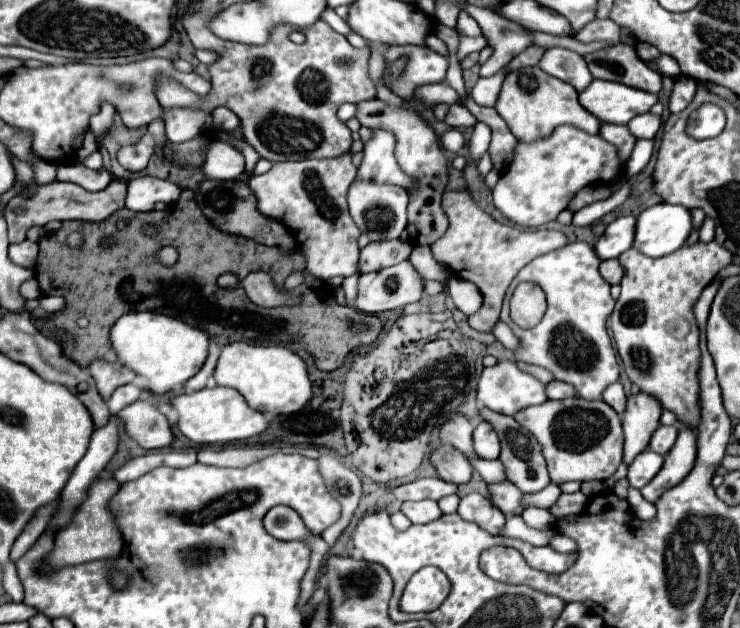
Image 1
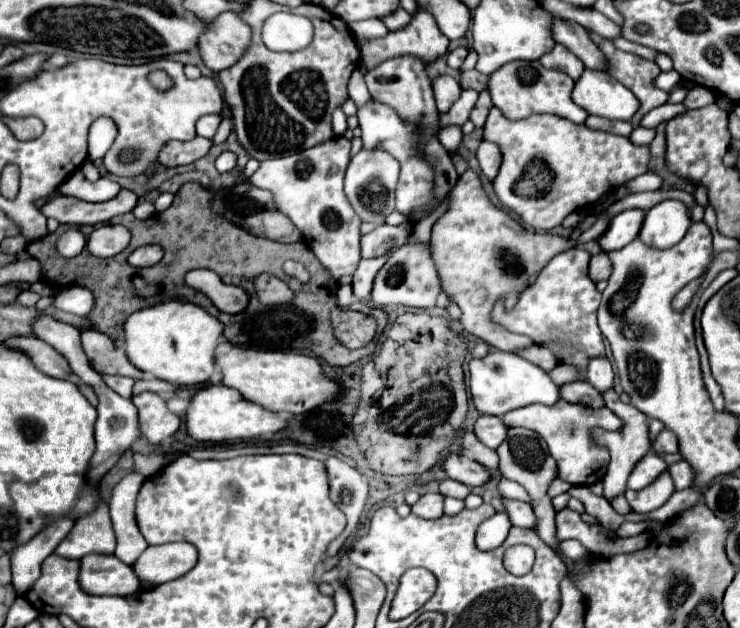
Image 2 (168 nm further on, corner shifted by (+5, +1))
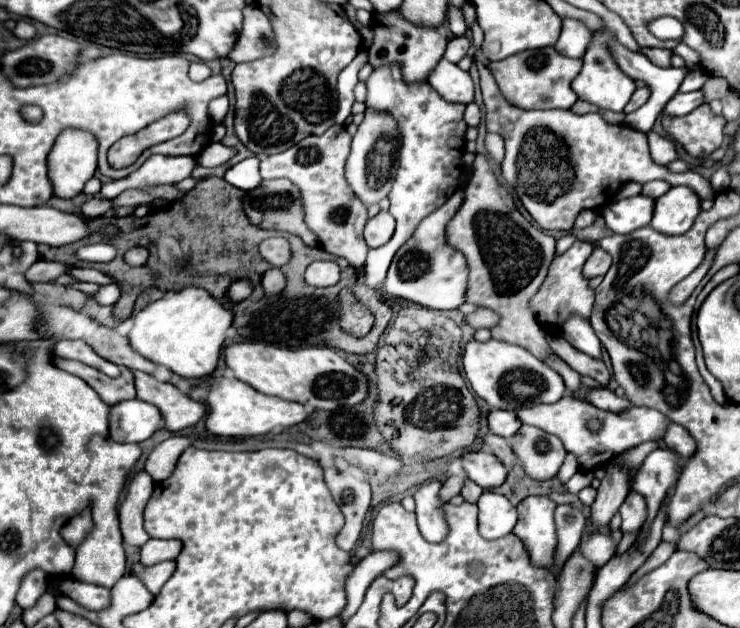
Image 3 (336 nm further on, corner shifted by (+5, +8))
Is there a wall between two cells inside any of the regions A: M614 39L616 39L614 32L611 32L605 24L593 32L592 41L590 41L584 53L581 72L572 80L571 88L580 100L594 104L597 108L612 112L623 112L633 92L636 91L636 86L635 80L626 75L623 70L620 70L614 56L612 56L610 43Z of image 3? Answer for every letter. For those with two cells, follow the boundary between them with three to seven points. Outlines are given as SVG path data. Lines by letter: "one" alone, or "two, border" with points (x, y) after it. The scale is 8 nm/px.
A: one

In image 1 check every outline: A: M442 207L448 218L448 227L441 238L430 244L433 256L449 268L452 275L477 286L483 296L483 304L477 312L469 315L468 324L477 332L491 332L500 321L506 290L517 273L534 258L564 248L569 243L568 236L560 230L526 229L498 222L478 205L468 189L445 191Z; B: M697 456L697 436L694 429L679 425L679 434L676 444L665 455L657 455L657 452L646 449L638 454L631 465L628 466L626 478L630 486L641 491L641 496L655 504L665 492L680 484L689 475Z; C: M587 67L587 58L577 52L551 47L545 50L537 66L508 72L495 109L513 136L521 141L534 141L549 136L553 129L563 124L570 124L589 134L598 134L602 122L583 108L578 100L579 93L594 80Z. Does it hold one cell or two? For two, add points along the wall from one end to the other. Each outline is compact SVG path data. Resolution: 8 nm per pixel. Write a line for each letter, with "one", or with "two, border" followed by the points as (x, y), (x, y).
A: one
B: two, border (664, 455), (660, 469), (639, 489)
C: two, border (537, 65), (554, 77), (570, 83), (578, 93)

